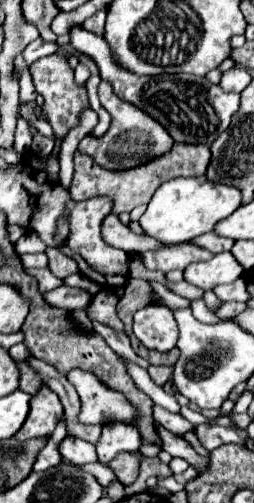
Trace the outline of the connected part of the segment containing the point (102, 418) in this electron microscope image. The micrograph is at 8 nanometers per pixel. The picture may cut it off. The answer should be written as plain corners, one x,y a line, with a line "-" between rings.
75,368
67,374
67,380
75,386
81,398
81,422
103,426
111,422
133,424
137,420
137,408
133,408
123,394
107,388
93,372

